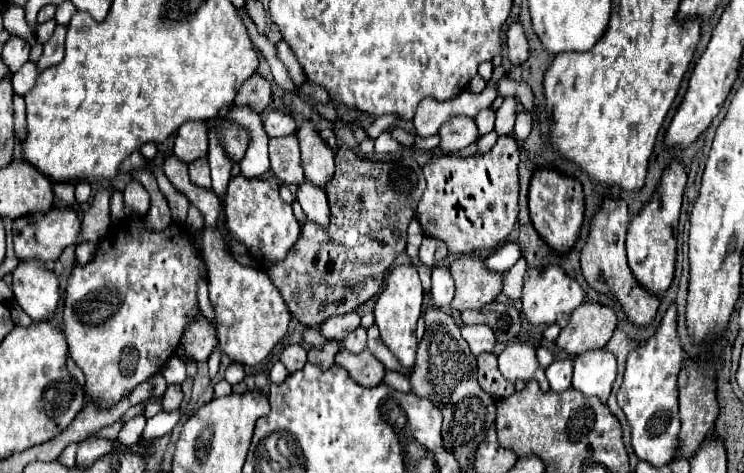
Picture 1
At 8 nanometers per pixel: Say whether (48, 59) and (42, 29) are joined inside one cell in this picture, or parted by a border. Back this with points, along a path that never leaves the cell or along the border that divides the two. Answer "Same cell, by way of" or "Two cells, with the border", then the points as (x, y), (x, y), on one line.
Two cells, with the border (43, 44), (45, 44), (45, 42), (49, 40), (51, 34), (53, 34), (54, 29), (56, 28), (56, 25)

